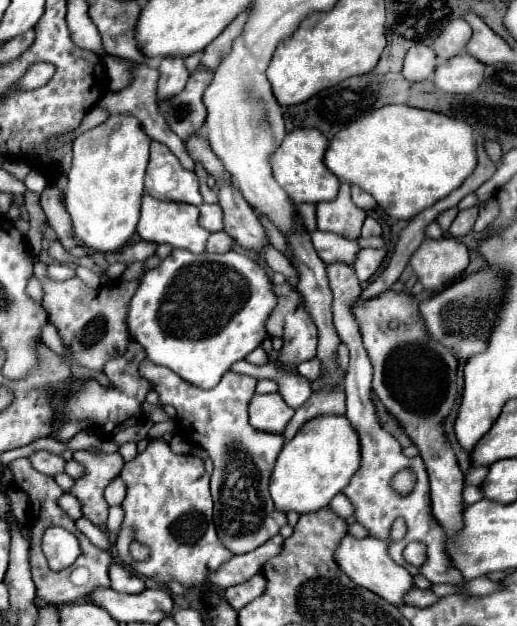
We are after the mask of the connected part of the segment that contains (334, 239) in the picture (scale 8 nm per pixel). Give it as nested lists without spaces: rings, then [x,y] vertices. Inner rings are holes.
[[[321,230],[311,232],[311,242],[321,256],[325,264],[329,262],[345,262],[347,266],[353,266],[361,246],[357,240],[347,240],[337,234],[325,234]]]

